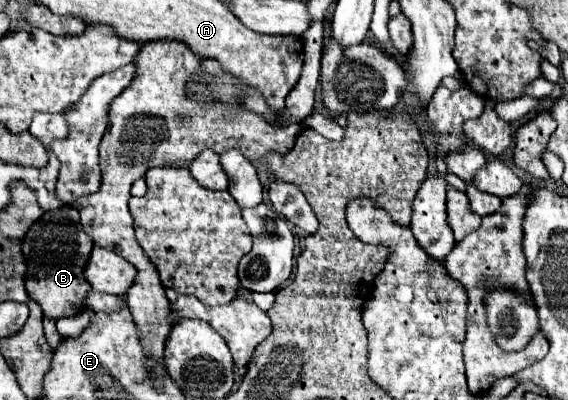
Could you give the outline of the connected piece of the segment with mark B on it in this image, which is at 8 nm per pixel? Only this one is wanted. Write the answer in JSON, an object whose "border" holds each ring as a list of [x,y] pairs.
{"border":[[[65,205],[59,211],[43,213],[41,219],[35,221],[25,233],[21,249],[27,263],[25,289],[29,297],[41,305],[43,315],[53,321],[79,315],[85,309],[85,301],[91,291],[91,285],[85,279],[85,267],[93,249],[93,241],[79,223],[79,211]]]}

